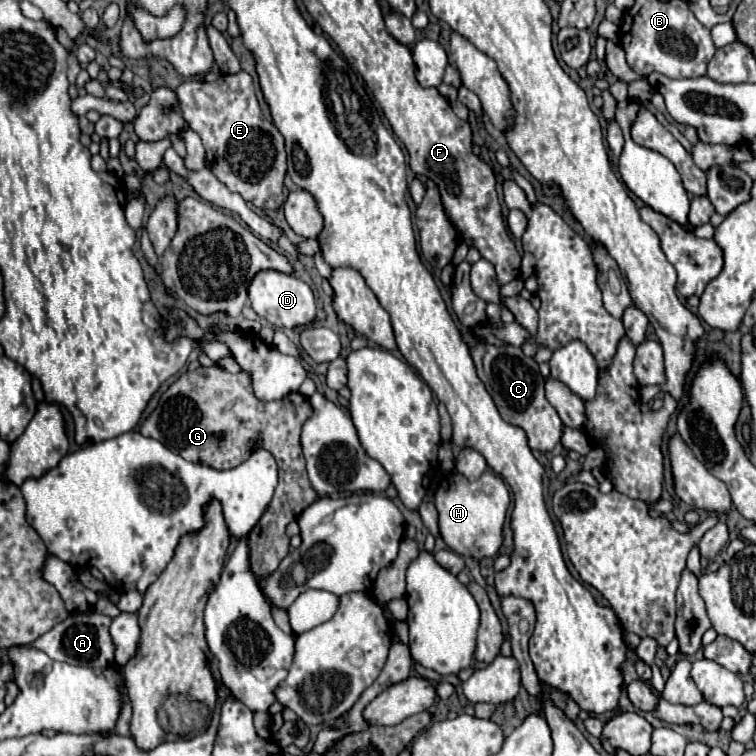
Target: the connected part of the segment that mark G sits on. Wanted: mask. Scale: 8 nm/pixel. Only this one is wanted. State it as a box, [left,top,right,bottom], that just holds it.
[140,365,320,587]

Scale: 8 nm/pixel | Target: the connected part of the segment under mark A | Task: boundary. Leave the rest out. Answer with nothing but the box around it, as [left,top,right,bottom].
[32,611,114,667]

